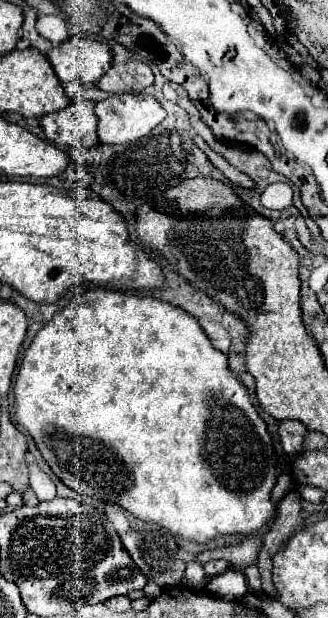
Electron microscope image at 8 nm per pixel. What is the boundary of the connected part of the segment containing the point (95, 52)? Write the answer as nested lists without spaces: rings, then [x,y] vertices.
[[[68,37],[60,45],[52,47],[46,57],[64,85],[76,79],[92,85],[112,65],[110,47],[86,37]]]

